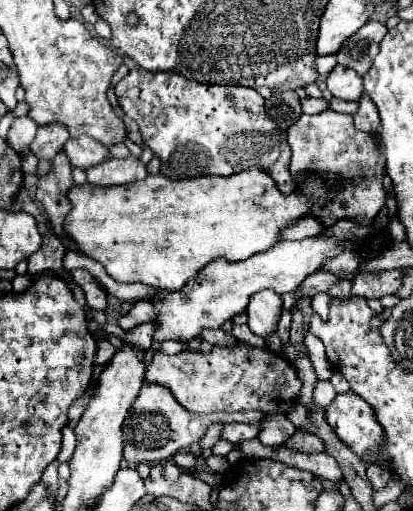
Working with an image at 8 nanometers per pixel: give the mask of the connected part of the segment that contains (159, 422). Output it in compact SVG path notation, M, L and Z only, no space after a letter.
M143 385L139 397L131 405L131 411L123 425L125 449L123 455L129 463L161 463L163 459L175 455L181 449L189 449L205 435L205 427L215 423L215 415L197 415L183 409L169 389L161 385Z

